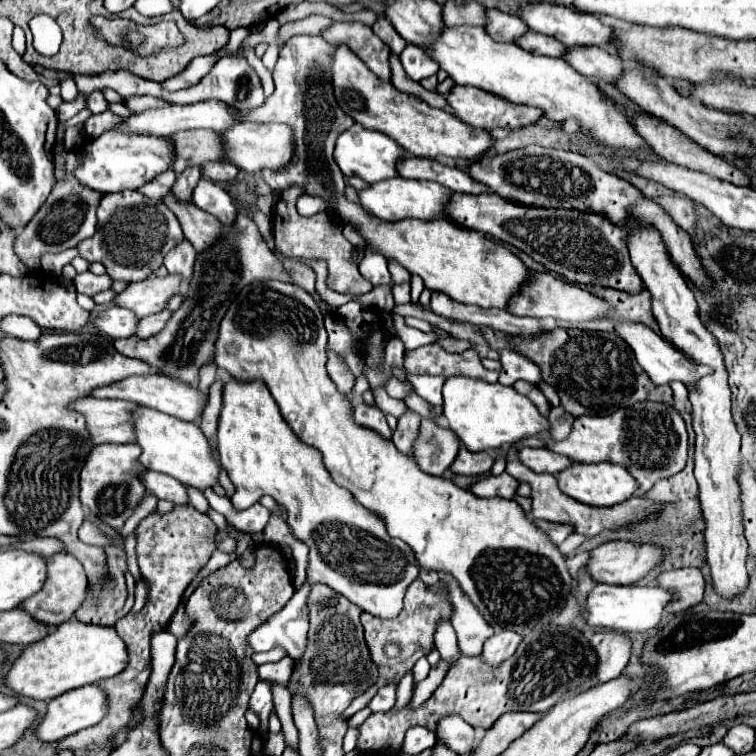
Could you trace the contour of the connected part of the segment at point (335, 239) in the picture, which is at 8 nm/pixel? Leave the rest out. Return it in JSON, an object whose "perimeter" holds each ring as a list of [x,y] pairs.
{"perimeter":[[[287,187],[277,205],[273,215],[273,237],[275,245],[283,255],[289,257],[303,257],[303,259],[325,259],[329,263],[329,287],[337,293],[349,293],[349,295],[365,295],[373,289],[373,285],[361,277],[355,265],[351,265],[351,251],[353,245],[343,237],[343,225],[339,219],[335,219],[329,213],[317,213],[311,217],[301,217],[295,211],[297,197],[303,195],[301,187]]]}

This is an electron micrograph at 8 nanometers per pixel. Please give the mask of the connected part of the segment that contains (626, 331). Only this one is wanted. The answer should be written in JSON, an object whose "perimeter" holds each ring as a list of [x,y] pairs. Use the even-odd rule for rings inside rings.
{"perimeter":[[[615,321],[615,333],[619,333],[621,339],[625,339],[625,343],[633,349],[635,353],[635,359],[639,361],[639,365],[647,371],[649,379],[655,383],[655,385],[665,385],[673,379],[685,383],[685,385],[691,385],[695,383],[697,379],[708,374],[710,367],[705,365],[695,365],[691,363],[683,353],[679,353],[673,345],[669,345],[661,335],[657,335],[653,329],[649,329],[647,325],[643,323],[635,323],[635,321]]]}

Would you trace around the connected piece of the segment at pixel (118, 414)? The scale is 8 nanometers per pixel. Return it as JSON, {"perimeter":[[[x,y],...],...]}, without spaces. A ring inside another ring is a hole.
{"perimeter":[[[83,397],[69,405],[71,411],[79,411],[85,417],[85,427],[89,431],[91,443],[135,443],[131,411],[137,403],[119,399],[95,399]]]}

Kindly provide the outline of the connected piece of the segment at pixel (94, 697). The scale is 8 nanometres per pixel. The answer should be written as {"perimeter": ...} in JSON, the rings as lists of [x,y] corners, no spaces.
{"perimeter":[[[95,685],[67,691],[47,703],[47,715],[37,725],[35,735],[43,741],[61,741],[103,719],[107,697]]]}

